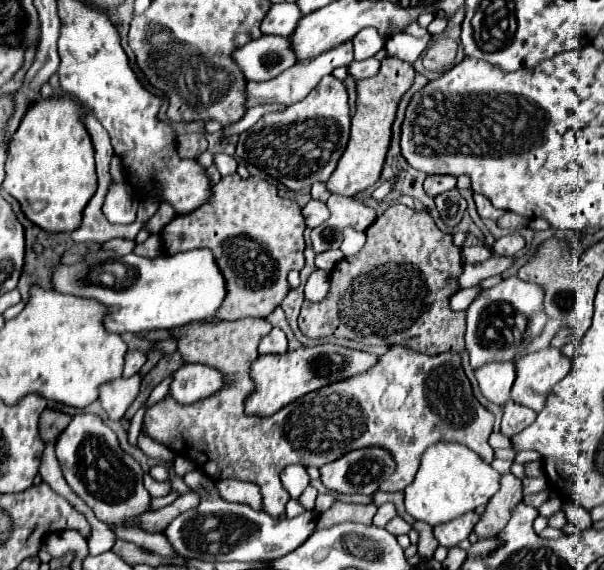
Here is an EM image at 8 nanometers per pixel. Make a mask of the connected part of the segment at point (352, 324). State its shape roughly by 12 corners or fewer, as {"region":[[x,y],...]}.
{"region":[[391,205],[303,301],[311,339],[465,349],[461,249]]}

